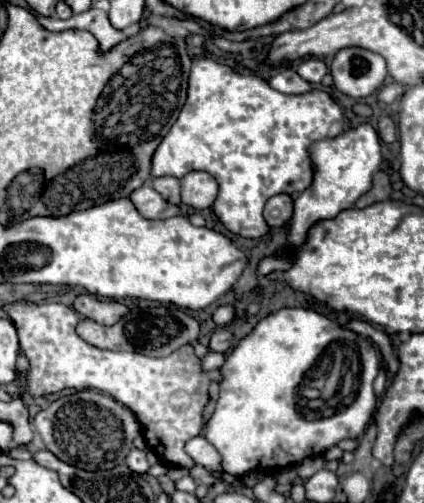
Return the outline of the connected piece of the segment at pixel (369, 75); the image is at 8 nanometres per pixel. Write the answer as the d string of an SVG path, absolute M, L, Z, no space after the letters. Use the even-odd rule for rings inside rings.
M347 47L335 55L331 75L341 93L361 99L383 87L387 67L381 55L361 47Z

